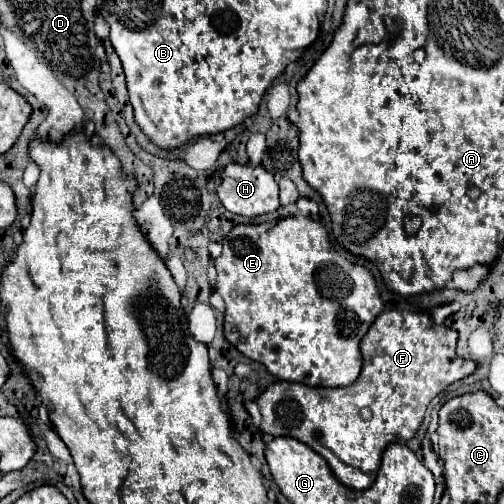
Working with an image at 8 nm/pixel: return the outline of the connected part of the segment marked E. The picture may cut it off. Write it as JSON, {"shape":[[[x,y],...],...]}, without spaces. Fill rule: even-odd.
{"shape":[[[286,217],[280,219],[276,225],[236,225],[222,241],[222,255],[214,261],[216,271],[218,271],[218,279],[216,279],[216,291],[220,293],[220,297],[226,303],[226,317],[224,317],[224,337],[246,357],[250,357],[252,361],[262,363],[274,377],[278,379],[288,379],[288,381],[298,381],[310,387],[348,387],[352,385],[362,369],[362,355],[360,355],[360,341],[366,335],[368,327],[374,323],[374,319],[378,317],[378,313],[382,311],[382,299],[380,299],[380,291],[376,285],[374,275],[356,263],[350,263],[348,259],[340,257],[330,241],[328,241],[328,231],[322,223],[310,219],[310,217]]]}

